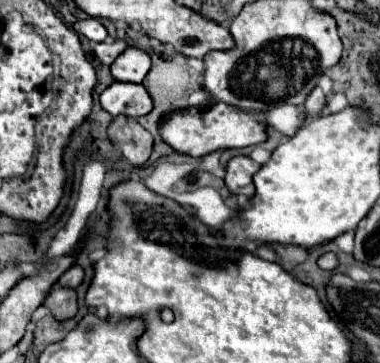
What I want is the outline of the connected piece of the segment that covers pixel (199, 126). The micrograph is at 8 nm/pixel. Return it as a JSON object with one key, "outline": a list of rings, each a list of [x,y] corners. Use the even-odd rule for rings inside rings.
{"outline":[[[211,103],[207,109],[199,109],[199,105],[179,111],[167,111],[163,119],[159,119],[159,135],[165,143],[169,143],[177,153],[185,153],[191,157],[203,157],[211,151],[247,147],[265,141],[265,113],[243,113],[237,107],[227,103]]]}

